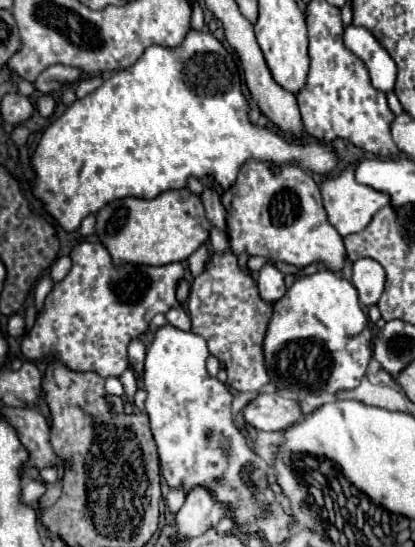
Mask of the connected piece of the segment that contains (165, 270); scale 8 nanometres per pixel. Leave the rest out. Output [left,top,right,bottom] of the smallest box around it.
[22,241,184,377]

